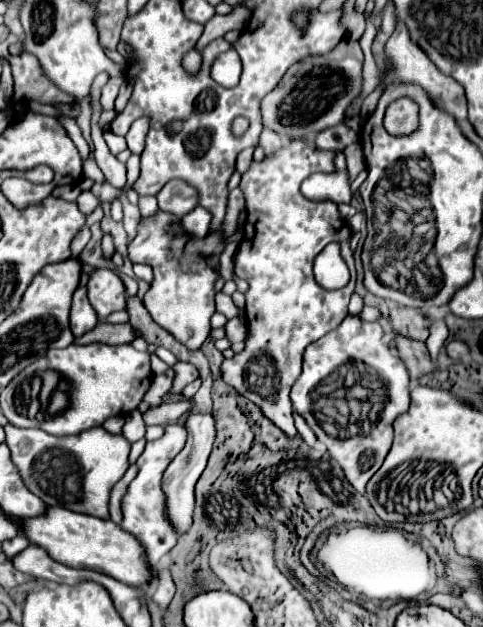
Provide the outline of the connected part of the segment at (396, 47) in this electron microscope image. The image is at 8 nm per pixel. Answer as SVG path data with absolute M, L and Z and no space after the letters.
M397 21L395 33L393 33L391 39L387 41L387 55L389 55L391 63L393 63L393 71L391 71L391 75L385 77L385 85L389 85L389 83L417 83L417 85L421 85L421 87L431 95L431 99L435 101L435 105L439 105L439 107L443 107L445 111L449 111L457 121L467 119L467 99L465 99L463 87L461 87L453 77L443 75L443 73L429 61L429 57L421 51L421 47L417 47L417 45L411 41L411 35L409 35L405 23L401 23L401 21Z

